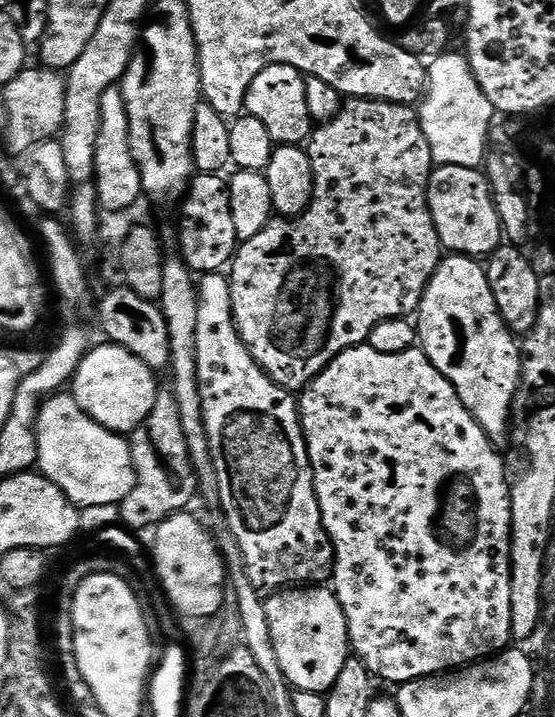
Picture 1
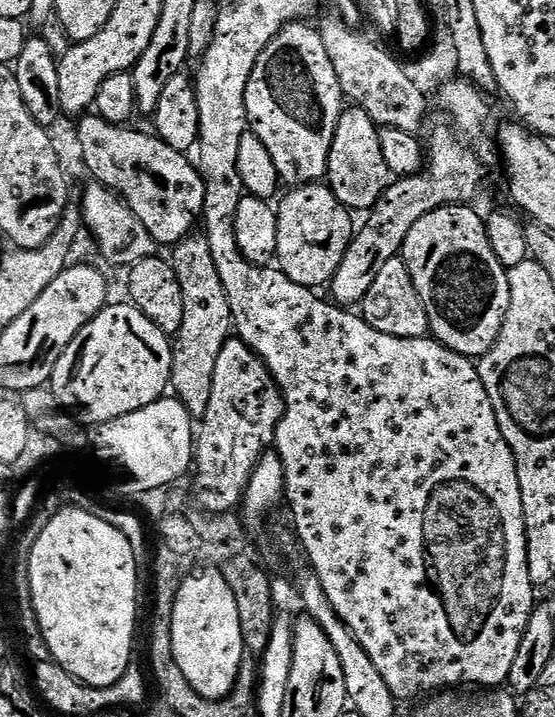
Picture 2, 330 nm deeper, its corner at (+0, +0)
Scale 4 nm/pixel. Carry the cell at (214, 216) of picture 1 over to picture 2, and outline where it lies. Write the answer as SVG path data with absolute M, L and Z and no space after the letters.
M85 114L79 117L75 125L79 141L82 142L83 157L86 172L93 181L104 184L106 188L117 193L122 201L128 205L130 211L142 220L150 234L160 246L175 246L187 236L193 235L192 228L201 223L204 215L204 179L200 177L199 167L188 161L185 153L174 150L174 146L166 146L160 137L148 132L135 132L132 126L121 126L106 122L106 118L95 114Z

